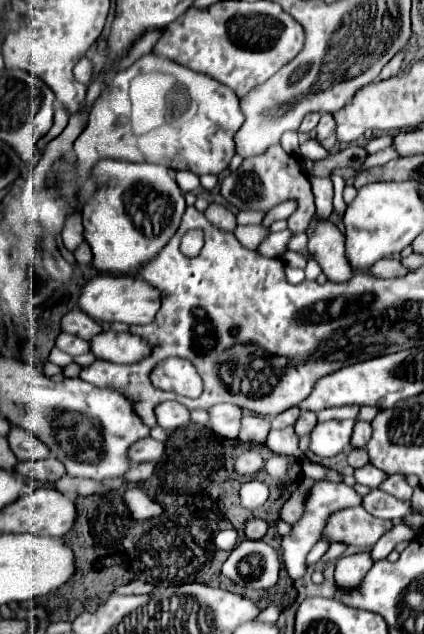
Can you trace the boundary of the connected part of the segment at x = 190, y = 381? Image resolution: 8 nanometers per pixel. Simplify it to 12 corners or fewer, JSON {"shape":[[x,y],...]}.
{"shape":[[166,358],[150,374],[156,388],[197,398],[202,380],[192,362]]}

